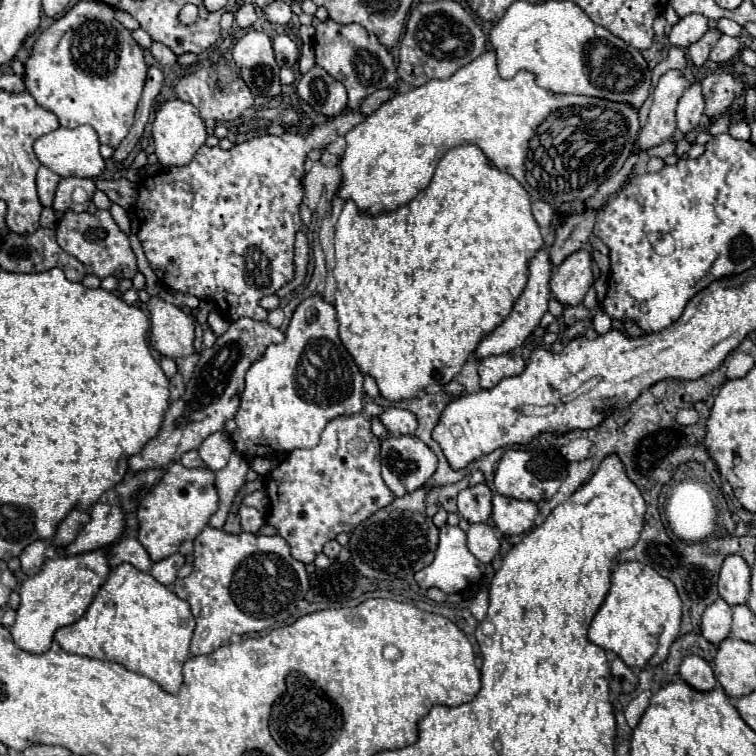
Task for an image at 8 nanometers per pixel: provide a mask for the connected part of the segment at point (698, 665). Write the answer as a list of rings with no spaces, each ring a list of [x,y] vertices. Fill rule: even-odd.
[[[686,656],[680,664],[680,678],[698,692],[710,692],[716,686],[716,676],[700,656]]]

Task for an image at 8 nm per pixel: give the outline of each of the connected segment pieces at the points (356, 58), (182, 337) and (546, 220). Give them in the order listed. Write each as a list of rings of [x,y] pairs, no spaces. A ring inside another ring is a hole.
[[[324,20],[316,26],[314,36],[314,54],[316,64],[322,66],[330,76],[342,80],[344,88],[348,90],[348,108],[358,110],[358,104],[370,96],[370,92],[380,88],[396,88],[398,74],[394,66],[394,58],[390,52],[378,42],[374,34],[370,34],[360,24],[338,24],[334,20]]]
[[[154,296],[148,302],[148,310],[150,310],[150,322],[152,322],[150,340],[152,340],[152,346],[158,354],[170,356],[170,358],[194,354],[194,320],[182,308]]]
[[[534,200],[532,202],[532,212],[534,212],[534,218],[540,226],[550,226],[552,224],[552,218],[554,218],[554,208],[546,202],[540,202],[540,200]]]

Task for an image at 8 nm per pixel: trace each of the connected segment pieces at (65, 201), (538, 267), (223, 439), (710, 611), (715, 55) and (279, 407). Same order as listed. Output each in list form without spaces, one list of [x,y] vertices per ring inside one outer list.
[[[64,178],[64,180],[60,180],[60,184],[56,188],[52,208],[58,212],[66,212],[66,210],[84,212],[84,210],[88,210],[94,192],[96,192],[94,180]]]
[[[550,232],[544,240],[544,248],[530,260],[530,276],[528,276],[528,284],[522,290],[522,294],[518,296],[518,300],[514,302],[512,312],[506,316],[506,320],[502,320],[500,326],[496,326],[490,334],[486,334],[480,344],[476,346],[474,354],[482,360],[486,356],[494,356],[494,354],[508,354],[510,350],[514,350],[516,346],[520,346],[530,334],[532,330],[540,324],[540,318],[544,312],[548,312],[548,300],[550,300],[550,272],[552,272],[552,264],[548,258],[548,248],[552,246],[554,240],[554,232]]]
[[[220,430],[220,432],[214,432],[214,434],[210,434],[202,444],[200,444],[200,448],[198,448],[198,452],[200,452],[200,458],[206,462],[206,466],[210,468],[210,470],[222,470],[226,464],[228,464],[228,458],[230,458],[230,454],[232,454],[232,442],[230,442],[230,438],[226,436],[226,432],[224,430]]]
[[[718,598],[714,604],[710,604],[702,616],[702,636],[712,642],[720,644],[722,640],[728,638],[730,634],[730,624],[732,624],[732,608]]]
[[[722,36],[722,38],[718,40],[718,44],[712,48],[710,60],[712,60],[712,62],[718,62],[718,64],[724,64],[724,62],[732,60],[740,49],[741,44],[738,42],[738,38],[734,38],[734,36]]]
[[[310,296],[298,304],[286,338],[280,344],[266,348],[260,360],[256,360],[246,372],[246,386],[240,394],[240,408],[234,416],[238,428],[232,432],[232,442],[236,450],[248,458],[260,456],[262,448],[272,448],[274,452],[292,452],[296,448],[314,448],[328,420],[336,416],[350,416],[362,412],[362,390],[364,374],[356,366],[350,352],[344,348],[338,336],[338,320],[332,304],[326,304],[322,296]]]

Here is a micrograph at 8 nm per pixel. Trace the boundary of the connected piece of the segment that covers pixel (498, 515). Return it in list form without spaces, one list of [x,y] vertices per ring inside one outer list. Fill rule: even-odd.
[[[494,494],[492,514],[494,514],[494,524],[504,534],[512,536],[512,534],[524,534],[524,532],[532,530],[538,508],[534,502],[522,502],[522,500]]]

